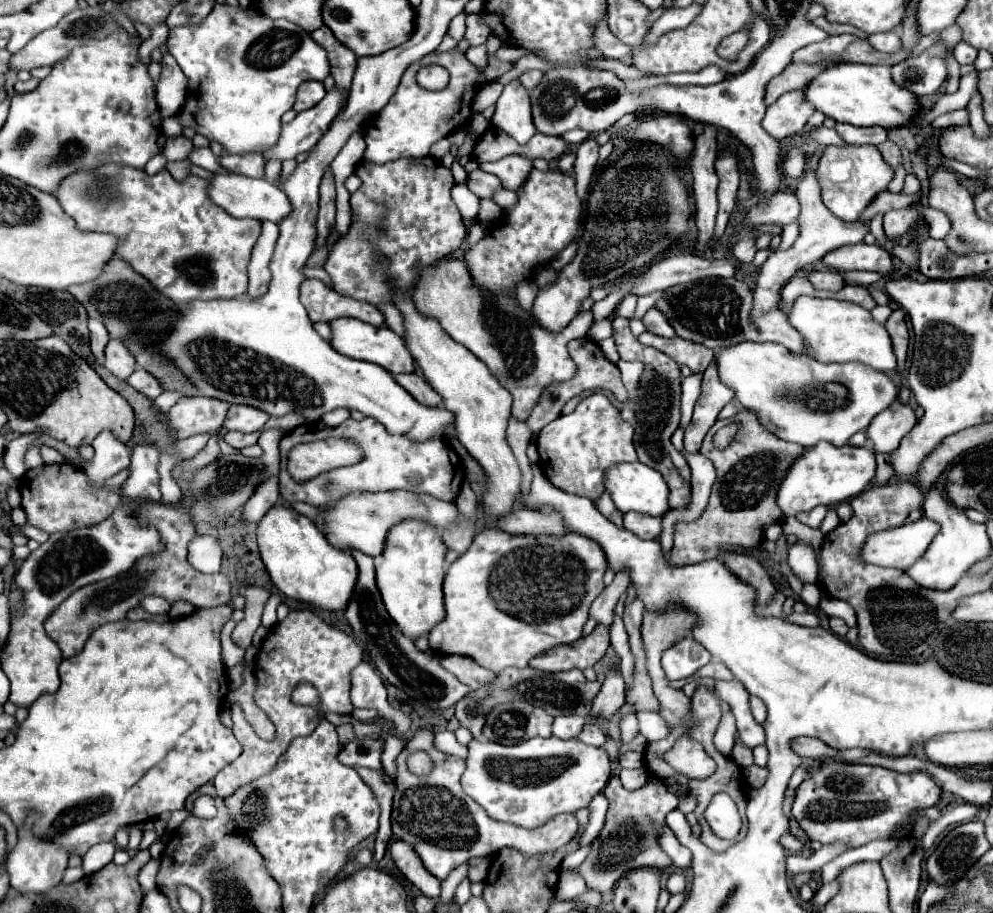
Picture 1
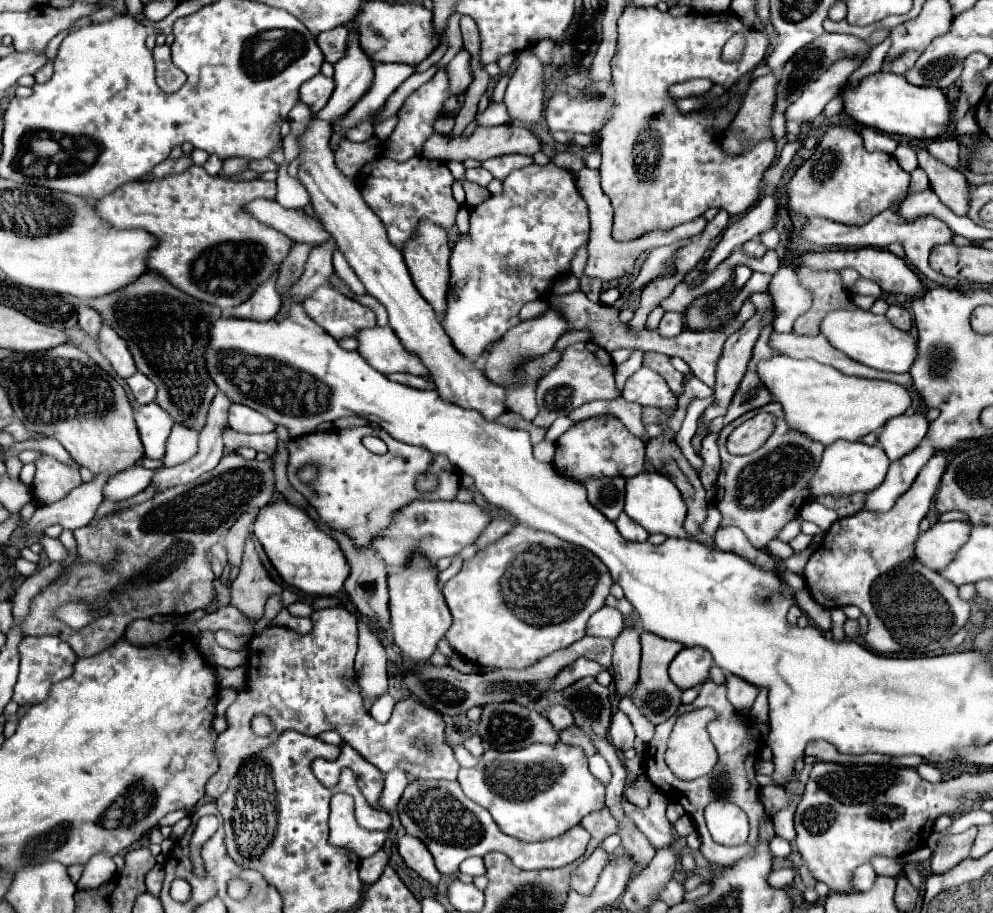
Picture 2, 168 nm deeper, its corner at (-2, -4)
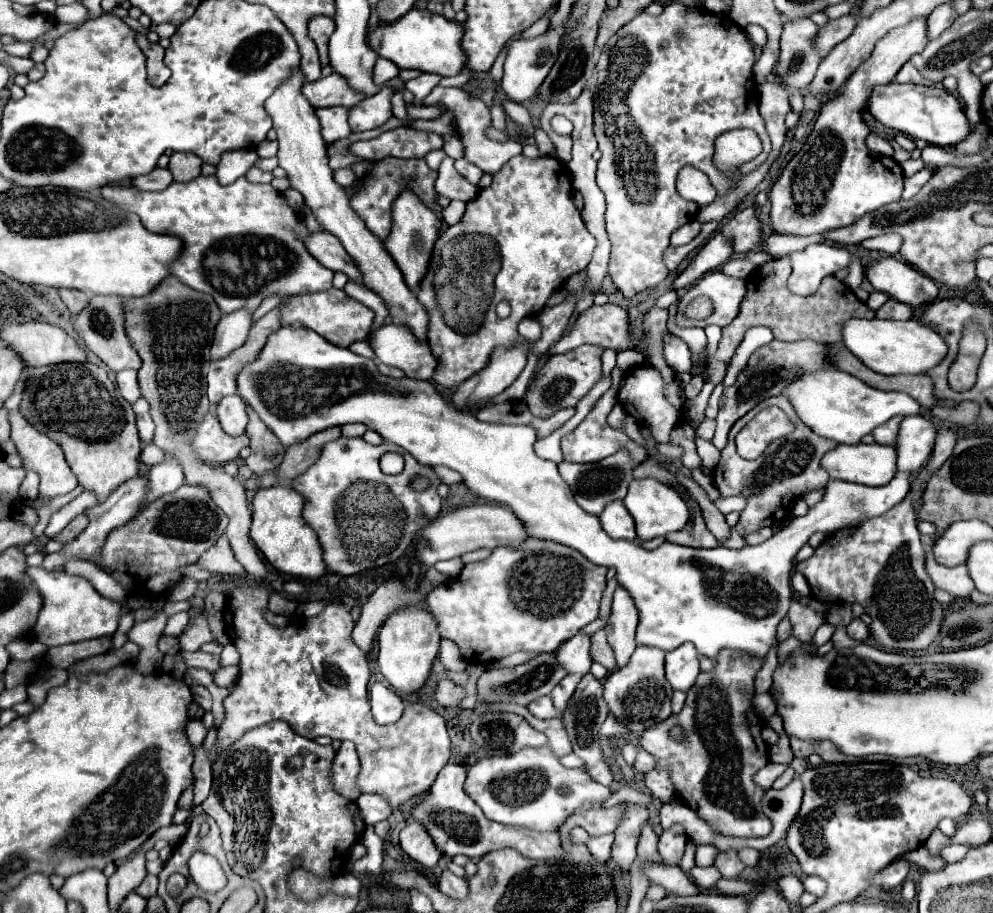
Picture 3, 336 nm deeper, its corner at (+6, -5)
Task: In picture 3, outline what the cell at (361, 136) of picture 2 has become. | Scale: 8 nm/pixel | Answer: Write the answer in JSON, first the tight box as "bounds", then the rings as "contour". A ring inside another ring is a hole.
{"bounds":[316,106,350,144],"contour":[[[332,106],[332,108],[318,108],[316,116],[320,120],[322,128],[322,138],[330,144],[342,138],[350,136],[350,126],[348,126],[348,108],[344,106]]]}

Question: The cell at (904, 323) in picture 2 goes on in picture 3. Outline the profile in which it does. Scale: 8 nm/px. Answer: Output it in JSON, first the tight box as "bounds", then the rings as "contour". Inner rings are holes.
{"bounds":[876,298,914,320],"contour":[[[888,298],[886,304],[876,312],[876,318],[886,318],[886,320],[910,320],[912,316],[914,316],[912,308],[894,298]]]}

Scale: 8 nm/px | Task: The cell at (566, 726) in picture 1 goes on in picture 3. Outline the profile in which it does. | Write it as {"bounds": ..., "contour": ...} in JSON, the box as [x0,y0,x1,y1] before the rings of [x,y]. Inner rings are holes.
{"bounds":[528,696,560,718],"contour":[[[542,696],[540,700],[532,700],[532,704],[528,704],[528,710],[536,718],[554,718],[554,716],[560,716],[560,712],[556,712],[550,696]]]}

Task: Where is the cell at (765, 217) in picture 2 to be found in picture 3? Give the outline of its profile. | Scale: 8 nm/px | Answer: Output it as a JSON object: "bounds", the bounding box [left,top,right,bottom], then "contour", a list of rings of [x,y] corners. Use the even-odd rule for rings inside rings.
{"bounds":[672,234,732,290],"contour":[[[716,234],[696,256],[694,260],[688,264],[688,268],[672,282],[674,290],[692,286],[698,278],[702,278],[706,272],[720,268],[726,260],[730,260],[732,256],[732,244],[728,244],[728,240],[722,234]]]}

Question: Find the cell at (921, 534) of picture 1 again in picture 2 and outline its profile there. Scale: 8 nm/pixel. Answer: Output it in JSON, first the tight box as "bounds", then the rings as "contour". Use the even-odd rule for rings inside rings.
{"bounds":[916,521,970,571],"contour":[[[938,521],[930,525],[928,531],[918,535],[916,561],[924,563],[934,571],[940,571],[954,559],[954,553],[966,543],[968,533],[970,533],[970,523]]]}

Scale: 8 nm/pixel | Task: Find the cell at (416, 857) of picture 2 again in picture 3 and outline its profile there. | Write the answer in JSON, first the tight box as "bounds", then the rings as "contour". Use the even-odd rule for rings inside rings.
{"bounds":[400,822,442,868],"contour":[[[412,822],[400,832],[400,844],[410,858],[424,864],[426,868],[434,868],[442,856],[436,844],[432,844],[428,830],[420,822]]]}

